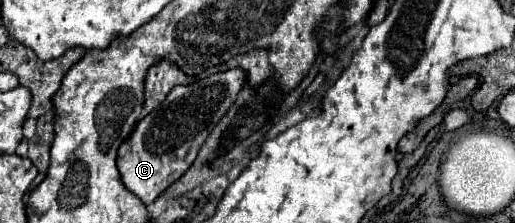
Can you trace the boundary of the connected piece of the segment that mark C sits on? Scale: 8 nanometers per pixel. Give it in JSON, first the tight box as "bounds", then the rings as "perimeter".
{"bounds":[117,68,245,204],"perimeter":[[[233,68],[217,72],[205,82],[193,82],[187,86],[175,86],[157,110],[147,114],[131,132],[131,136],[119,146],[117,170],[123,186],[133,192],[143,204],[151,204],[161,192],[177,182],[197,158],[209,132],[227,114],[229,106],[237,100],[239,90],[245,84],[245,70]]]}

